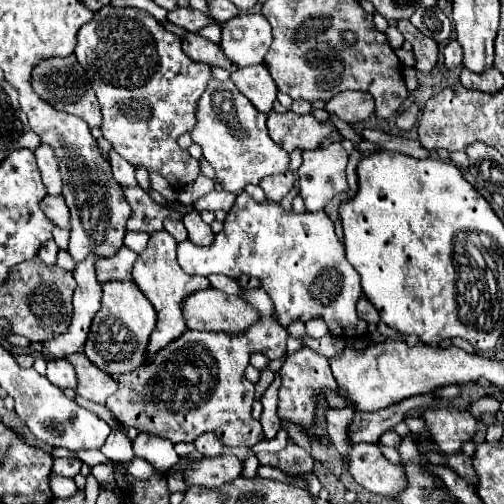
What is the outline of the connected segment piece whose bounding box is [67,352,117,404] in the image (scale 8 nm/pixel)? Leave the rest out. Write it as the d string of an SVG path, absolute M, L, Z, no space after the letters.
M83 352L71 354L67 360L77 370L77 378L79 378L77 394L81 394L83 398L97 404L105 404L105 400L117 392L115 378L109 378L109 374L105 374L103 370L97 370L97 366L93 366Z

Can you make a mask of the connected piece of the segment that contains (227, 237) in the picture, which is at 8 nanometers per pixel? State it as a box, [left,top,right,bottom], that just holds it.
[177,192,367,338]

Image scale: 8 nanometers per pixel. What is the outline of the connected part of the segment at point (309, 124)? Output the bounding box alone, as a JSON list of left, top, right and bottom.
[267,112,333,152]

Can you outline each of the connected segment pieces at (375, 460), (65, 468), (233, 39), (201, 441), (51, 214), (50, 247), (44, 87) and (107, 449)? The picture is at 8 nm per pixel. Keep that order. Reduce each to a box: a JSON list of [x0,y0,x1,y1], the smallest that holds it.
[[347,444,407,498],[53,458,81,478],[221,14,271,68],[193,434,223,456],[41,196,69,230],[39,239,59,266],[31,54,101,128],[101,430,133,462]]

